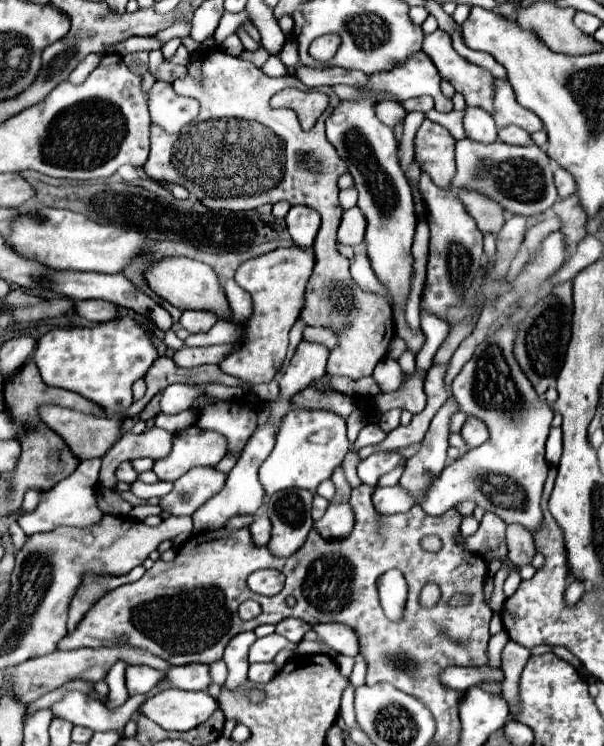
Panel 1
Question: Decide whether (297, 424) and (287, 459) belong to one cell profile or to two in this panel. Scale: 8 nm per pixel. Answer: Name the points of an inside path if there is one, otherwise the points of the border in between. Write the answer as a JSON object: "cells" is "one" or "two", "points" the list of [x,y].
{"cells":"one","points":[[293,442]]}

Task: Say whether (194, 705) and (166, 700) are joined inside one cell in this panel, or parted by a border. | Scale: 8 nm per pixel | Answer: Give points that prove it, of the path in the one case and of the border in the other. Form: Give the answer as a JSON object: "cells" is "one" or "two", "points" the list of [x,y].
{"cells":"one","points":[[180,705]]}

